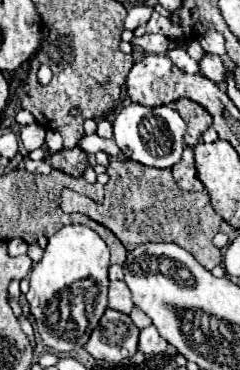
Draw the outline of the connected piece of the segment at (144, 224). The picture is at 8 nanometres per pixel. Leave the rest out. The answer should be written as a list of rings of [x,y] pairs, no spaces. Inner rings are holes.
[[[122,157],[110,159],[108,175],[110,181],[104,185],[104,203],[98,204],[72,189],[62,189],[60,209],[64,213],[84,213],[90,219],[102,223],[122,241],[122,245],[128,251],[148,241],[176,243],[190,251],[196,257],[196,261],[208,271],[222,263],[222,253],[212,243],[214,235],[220,231],[222,217],[212,209],[206,191],[182,191],[176,185],[170,169],[146,167],[138,161]]]

